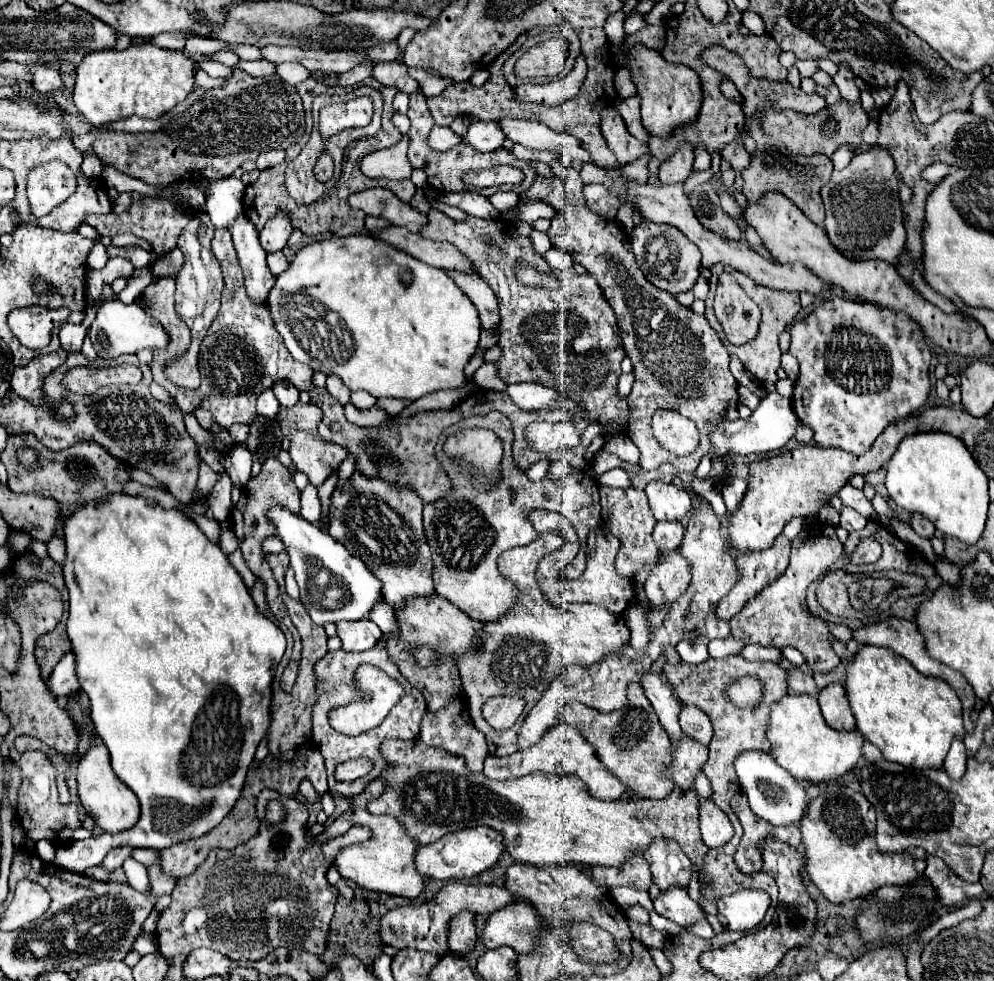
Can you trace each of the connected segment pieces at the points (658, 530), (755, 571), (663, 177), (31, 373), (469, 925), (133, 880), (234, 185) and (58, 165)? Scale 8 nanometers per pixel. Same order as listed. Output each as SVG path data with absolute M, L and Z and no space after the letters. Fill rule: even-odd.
M658 522L654 528L654 534L652 534L660 552L678 550L682 536L684 536L684 528L680 522Z
M782 534L774 540L772 548L766 548L766 550L762 551L742 552L742 554L738 552L736 558L734 558L734 562L736 562L736 566L738 566L738 570L740 570L742 576L734 584L734 588L720 600L720 604L718 604L718 616L728 622L734 614L738 614L750 598L754 598L764 586L768 586L770 582L774 582L776 578L780 578L784 574L784 570L788 566L788 556L790 556L790 540L786 540Z
M682 142L678 148L678 154L674 154L668 162L660 164L660 174L658 180L662 184L678 184L684 182L690 172L692 172L692 162L694 162L694 152L690 144Z
M54 352L48 356L38 356L36 360L30 360L30 364L25 367L15 367L10 387L14 392L18 392L18 396L26 396L26 400L34 400L34 404L42 402L42 380L64 362L66 354ZM62 354L62 356L60 356Z
M462 912L462 916L456 916L452 920L448 942L450 950L458 956L468 956L476 948L476 926L470 912Z
M126 858L124 864L124 874L128 878L128 884L140 892L148 892L150 890L150 884L148 884L148 872L146 872L146 866L136 862L134 858Z
M234 176L218 178L208 184L204 190L204 212L210 216L210 220L214 220L216 228L230 228L234 218L242 212L244 188L246 186Z
M50 162L34 168L28 176L28 198L34 216L52 212L60 206L66 196L76 192L76 176L62 162Z

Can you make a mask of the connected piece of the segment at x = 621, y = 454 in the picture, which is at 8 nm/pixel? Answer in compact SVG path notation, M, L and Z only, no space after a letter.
M610 436L604 444L604 450L610 454L616 454L624 462L630 462L630 464L639 462L639 450L634 446L634 442L626 436Z

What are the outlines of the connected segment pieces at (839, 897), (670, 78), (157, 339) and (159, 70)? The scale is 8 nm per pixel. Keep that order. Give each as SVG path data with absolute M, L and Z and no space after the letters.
M842 786L838 794L820 794L810 800L810 810L802 818L802 842L806 846L806 872L818 890L834 904L874 894L882 886L908 886L922 878L914 868L914 858L906 854L882 854L874 842L876 812L862 792Z
M614 46L612 50L614 50L618 64L632 70L634 84L638 88L638 96L642 98L642 122L652 136L670 138L678 126L690 124L698 118L704 96L702 96L700 78L696 76L694 70L690 70L684 64L666 62L658 52L652 52L650 48L640 48L640 46L632 48L630 60L626 58L628 56L626 48Z
M106 300L100 306L100 310L98 310L98 314L96 314L96 318L94 318L94 322L88 330L88 336L90 336L98 356L104 358L104 360L114 360L122 354L136 354L142 348L146 348L146 350L164 350L170 342L168 332L162 328L162 324L156 318L146 314L136 302L134 304L124 304L120 300L114 300L114 302Z
M154 44L146 46L130 46L122 52L116 50L100 50L90 52L76 66L76 84L74 84L74 104L78 112L94 126L110 124L116 120L124 120L130 116L142 118L158 118L164 112L172 110L178 102L182 102L194 88L196 66L205 70L213 78L226 78L234 70L248 72L250 76L272 76L276 74L276 66L268 60L258 62L238 62L236 66L227 67L219 62L196 62L188 58L184 52L158 48Z

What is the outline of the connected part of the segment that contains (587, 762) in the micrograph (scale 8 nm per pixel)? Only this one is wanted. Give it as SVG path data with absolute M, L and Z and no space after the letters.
M562 722L558 724L558 728L552 728L546 738L542 738L534 748L528 748L526 752L516 752L510 756L488 756L484 762L484 776L492 778L492 780L510 780L510 778L520 778L520 776L528 776L532 772L548 772L548 774L574 774L580 780L584 780L592 792L592 796L598 796L600 800L618 800L622 798L628 788L626 784L622 784L616 776L612 776L612 772L606 772L604 764L598 760L594 748L582 738L582 734Z

